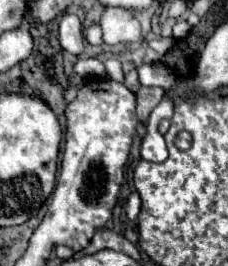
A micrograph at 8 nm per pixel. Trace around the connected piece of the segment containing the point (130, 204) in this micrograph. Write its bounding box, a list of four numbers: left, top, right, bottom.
[125,192,141,220]

